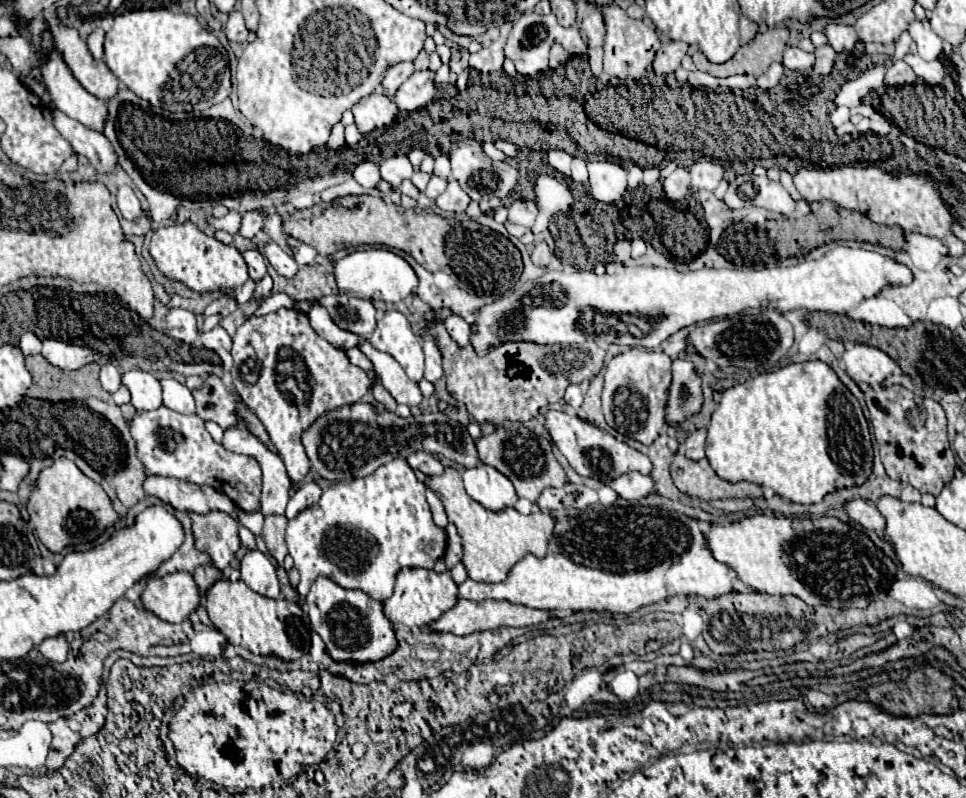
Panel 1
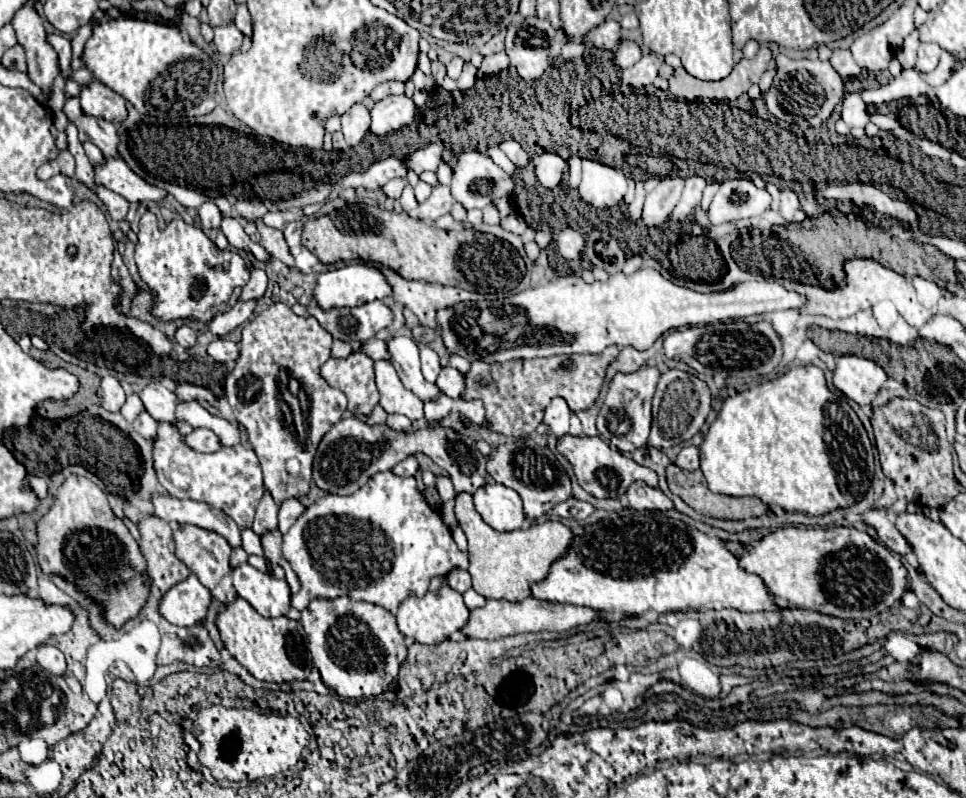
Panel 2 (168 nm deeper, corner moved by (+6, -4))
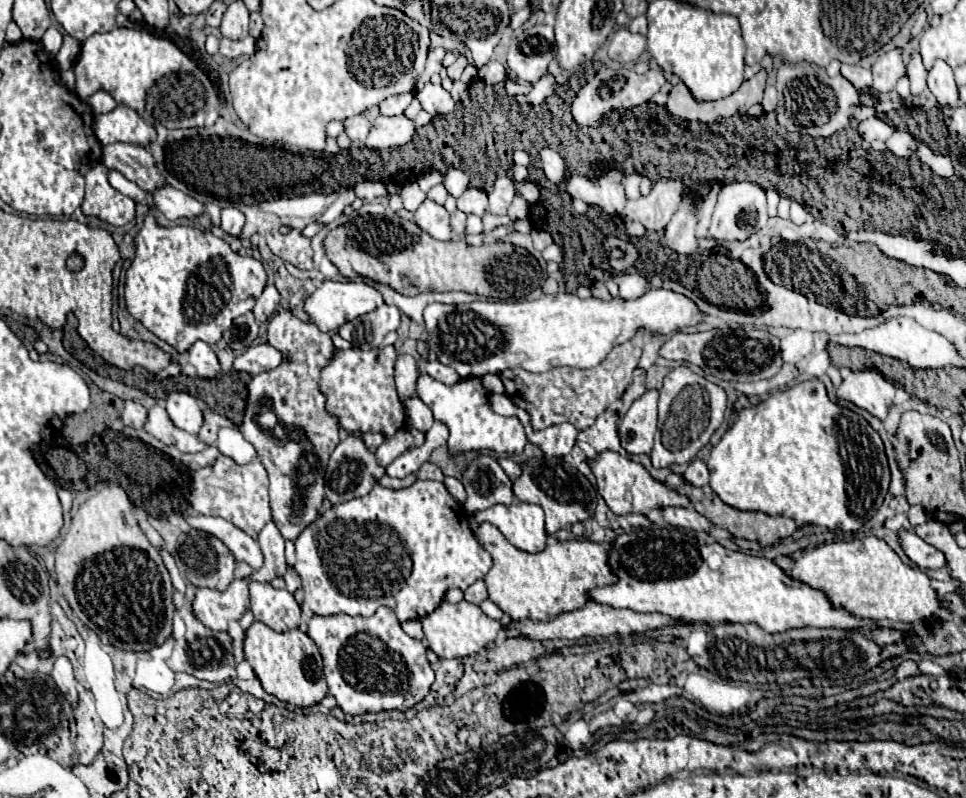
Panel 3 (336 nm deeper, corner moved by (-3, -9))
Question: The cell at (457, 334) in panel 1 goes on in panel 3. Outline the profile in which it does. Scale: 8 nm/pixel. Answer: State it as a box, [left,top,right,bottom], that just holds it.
[481,375,505,395]

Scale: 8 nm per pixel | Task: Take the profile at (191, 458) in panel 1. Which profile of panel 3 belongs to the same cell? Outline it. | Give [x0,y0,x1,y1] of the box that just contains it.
[187,455,271,539]

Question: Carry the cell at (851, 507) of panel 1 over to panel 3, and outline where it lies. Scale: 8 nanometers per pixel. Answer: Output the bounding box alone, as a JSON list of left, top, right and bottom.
[899,529,945,569]

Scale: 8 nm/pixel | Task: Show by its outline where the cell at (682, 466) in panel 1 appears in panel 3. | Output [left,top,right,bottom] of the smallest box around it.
[663,473,797,547]

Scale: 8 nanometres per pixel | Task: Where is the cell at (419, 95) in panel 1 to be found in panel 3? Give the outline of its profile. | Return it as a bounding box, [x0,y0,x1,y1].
[365,115,415,149]

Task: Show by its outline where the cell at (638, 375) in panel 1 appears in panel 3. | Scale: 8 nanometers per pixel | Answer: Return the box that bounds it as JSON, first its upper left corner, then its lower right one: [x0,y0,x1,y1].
[619,389,657,455]

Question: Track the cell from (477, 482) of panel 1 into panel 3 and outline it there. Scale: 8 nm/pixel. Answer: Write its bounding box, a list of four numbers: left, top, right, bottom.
[469,501,547,553]

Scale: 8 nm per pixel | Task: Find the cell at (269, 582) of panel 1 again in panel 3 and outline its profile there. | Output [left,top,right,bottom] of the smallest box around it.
[249,583,301,633]

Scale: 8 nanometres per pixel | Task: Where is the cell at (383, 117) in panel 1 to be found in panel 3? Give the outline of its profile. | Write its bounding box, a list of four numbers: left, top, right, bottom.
[345,115,371,147]

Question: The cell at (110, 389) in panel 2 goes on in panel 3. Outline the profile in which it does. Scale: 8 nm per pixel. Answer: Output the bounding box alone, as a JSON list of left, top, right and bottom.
[123,401,147,429]

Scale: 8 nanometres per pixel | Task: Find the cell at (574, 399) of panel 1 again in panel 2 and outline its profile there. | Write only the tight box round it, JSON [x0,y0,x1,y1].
[544,398,570,438]

